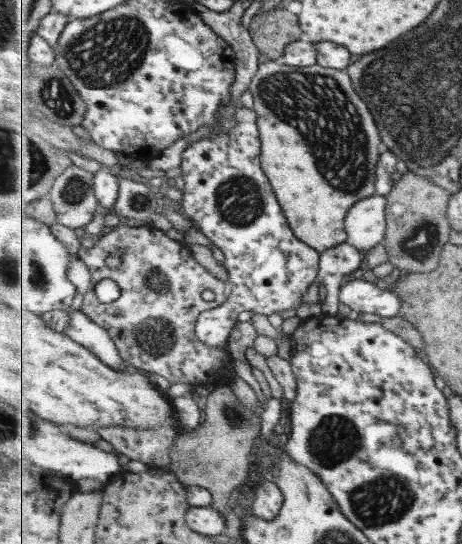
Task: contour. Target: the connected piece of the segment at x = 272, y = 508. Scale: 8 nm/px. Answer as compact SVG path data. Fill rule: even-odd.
M263 480L254 489L251 513L261 519L271 521L278 517L278 513L284 506L284 495L282 488L271 480Z

